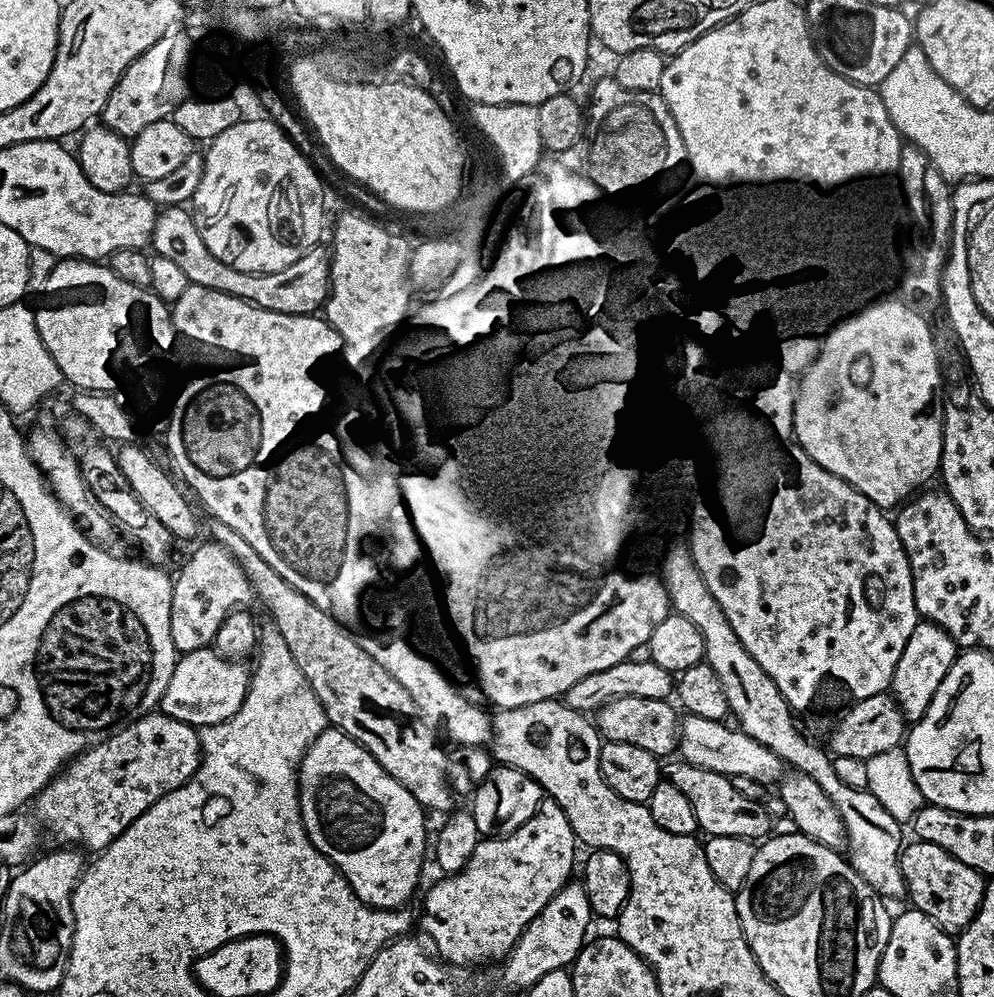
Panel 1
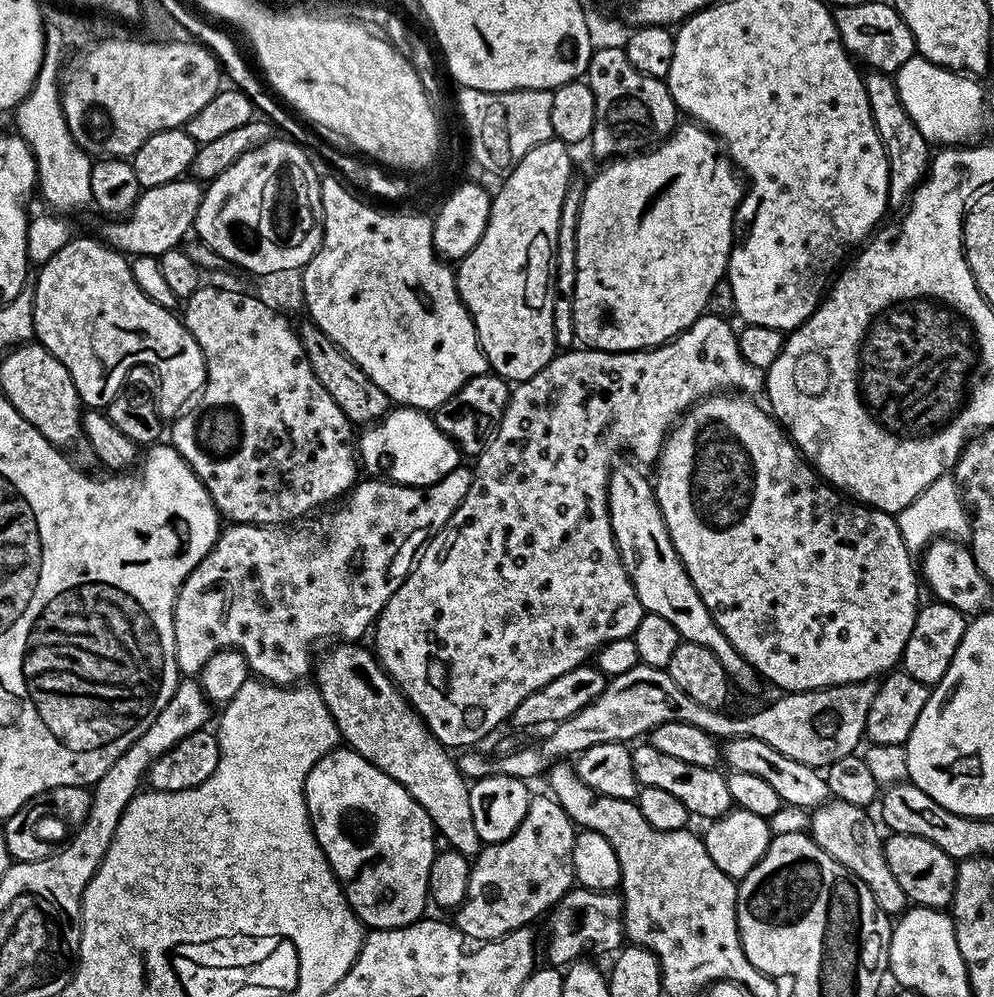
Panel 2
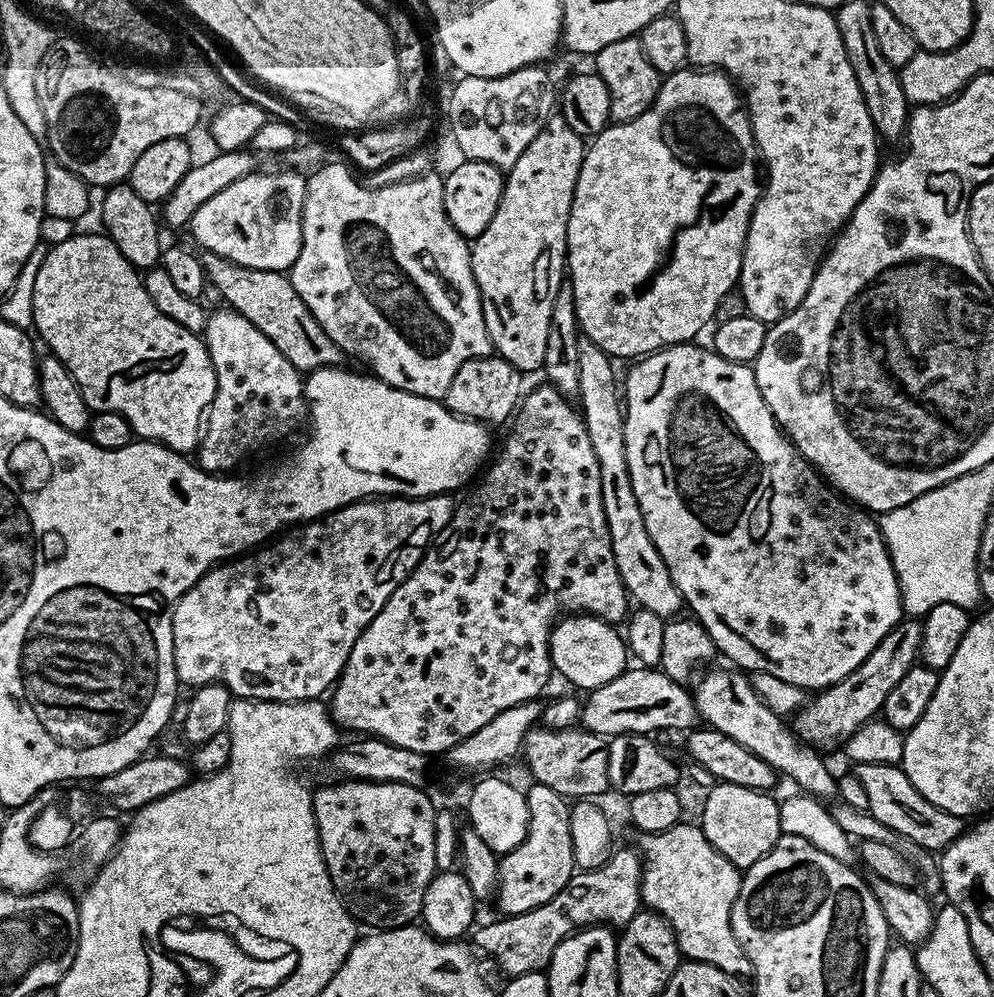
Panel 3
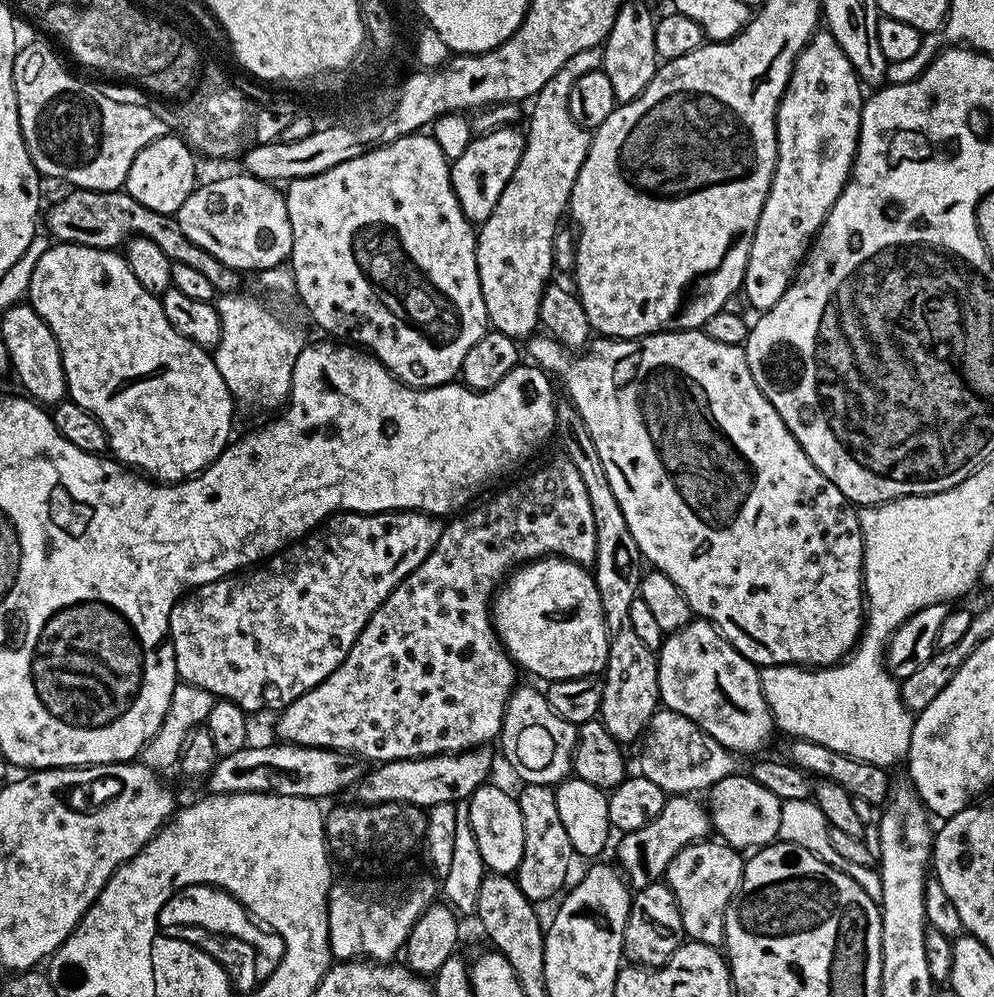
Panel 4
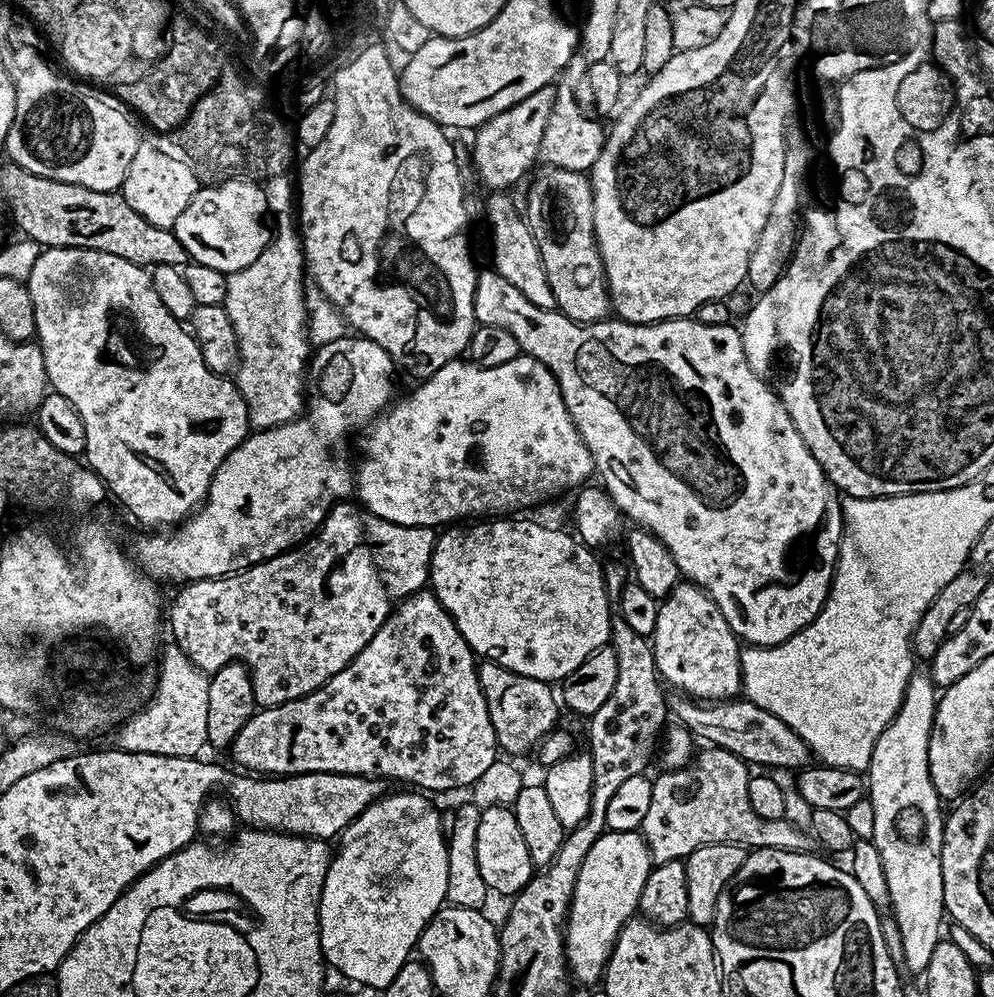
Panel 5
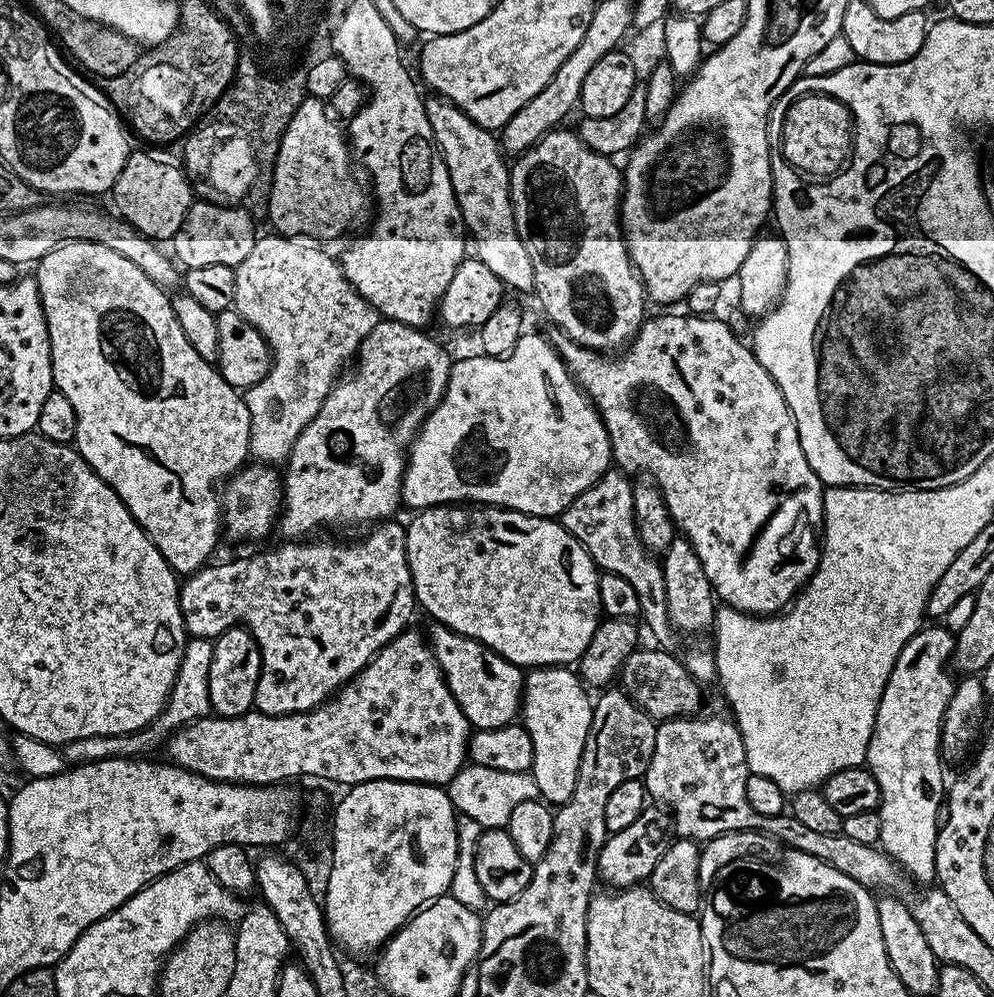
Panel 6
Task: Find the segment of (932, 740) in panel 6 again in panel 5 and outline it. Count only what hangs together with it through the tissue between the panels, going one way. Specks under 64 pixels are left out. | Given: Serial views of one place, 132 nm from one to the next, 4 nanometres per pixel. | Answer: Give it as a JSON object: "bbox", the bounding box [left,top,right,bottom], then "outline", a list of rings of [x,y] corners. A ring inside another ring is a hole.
{"bbox":[866,675,946,974],"outline":[[[913,675],[908,682],[908,689],[904,692],[900,708],[895,718],[886,726],[886,730],[882,730],[866,769],[866,788],[874,806],[874,834],[871,841],[878,846],[878,854],[882,854],[886,886],[890,886],[890,915],[896,919],[896,928],[900,931],[900,952],[904,955],[904,964],[916,974],[923,974],[926,970],[930,954],[934,954],[934,946],[938,946],[942,938],[944,920],[946,921],[940,865],[946,816],[943,811],[940,813],[942,801],[934,790],[934,782],[930,782],[928,769],[928,743],[937,699],[938,689],[933,684],[931,675]]]}

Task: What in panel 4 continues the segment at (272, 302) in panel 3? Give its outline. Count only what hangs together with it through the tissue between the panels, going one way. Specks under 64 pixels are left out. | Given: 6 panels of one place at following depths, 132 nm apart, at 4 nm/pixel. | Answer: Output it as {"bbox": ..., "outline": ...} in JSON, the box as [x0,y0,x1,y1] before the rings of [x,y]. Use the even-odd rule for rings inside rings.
{"bbox":[47,188,241,293],"outline":[[[74,188],[60,202],[47,211],[47,231],[61,243],[75,243],[90,245],[91,248],[115,249],[125,240],[134,236],[146,237],[154,241],[168,260],[180,261],[201,271],[210,284],[216,288],[217,293],[237,291],[241,286],[239,271],[236,271],[204,249],[192,243],[179,226],[177,219],[171,215],[158,214],[157,211],[148,210],[140,202],[135,202],[127,192],[116,189],[114,191],[91,191],[89,188]]]}

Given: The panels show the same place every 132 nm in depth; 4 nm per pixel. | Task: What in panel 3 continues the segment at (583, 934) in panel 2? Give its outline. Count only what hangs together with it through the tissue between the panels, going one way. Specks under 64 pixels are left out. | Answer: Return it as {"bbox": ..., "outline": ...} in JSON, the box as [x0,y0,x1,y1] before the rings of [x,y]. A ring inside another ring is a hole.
{"bbox":[471,847,642,977],"outline":[[[617,847],[602,866],[577,871],[569,878],[568,885],[550,898],[550,902],[542,902],[542,906],[517,916],[505,915],[500,918],[504,920],[492,920],[480,929],[477,927],[471,933],[471,943],[486,955],[493,956],[505,977],[547,969],[556,947],[573,932],[589,926],[607,926],[613,930],[625,928],[630,918],[642,910],[641,875],[639,851]]]}

